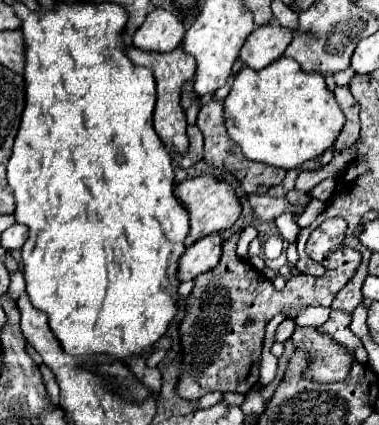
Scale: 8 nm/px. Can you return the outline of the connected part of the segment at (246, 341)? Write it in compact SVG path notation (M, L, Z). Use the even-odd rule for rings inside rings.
M339 216L327 219L310 234L306 244L307 254L329 268L329 272L319 278L295 274L287 280L283 290L275 290L271 280L237 254L237 240L241 232L223 240L221 262L195 278L195 286L187 296L185 318L179 322L183 360L175 392L181 398L197 400L207 392L249 392L259 380L259 360L267 322L283 310L287 318L295 318L303 306L331 306L339 288L345 286L361 262L361 254L345 244L345 222ZM247 318L253 320L251 326L245 326Z

